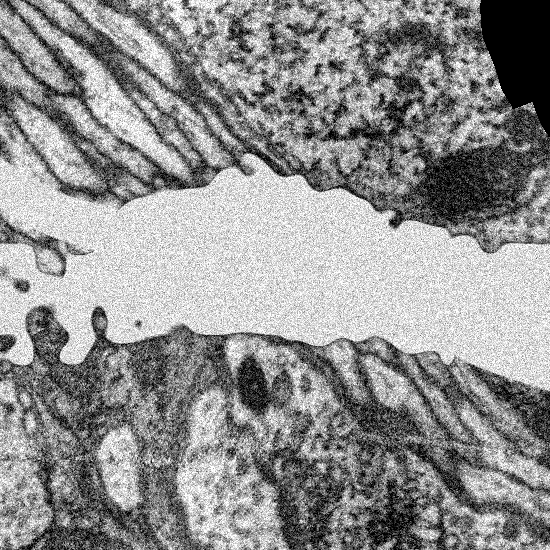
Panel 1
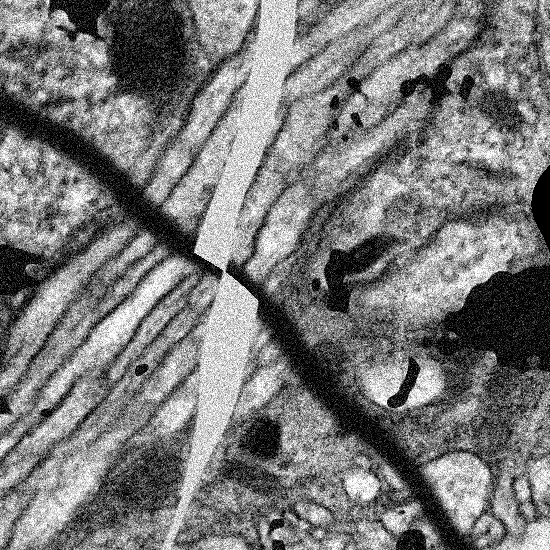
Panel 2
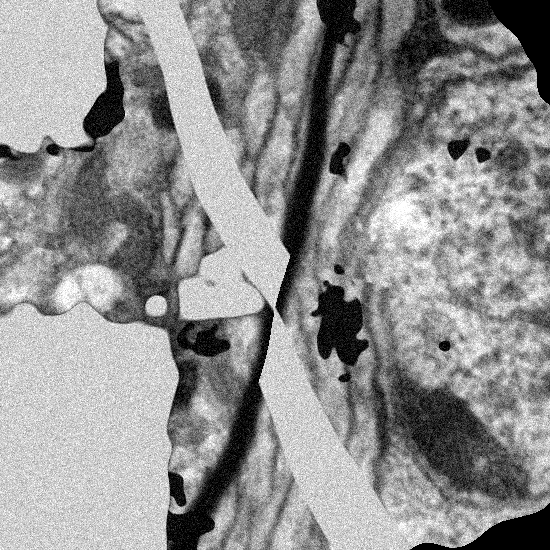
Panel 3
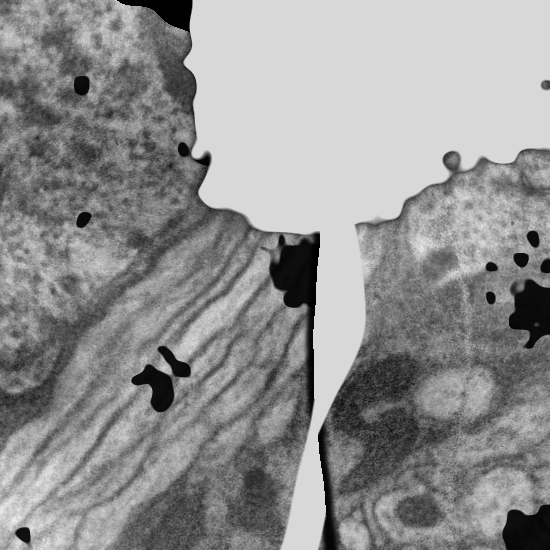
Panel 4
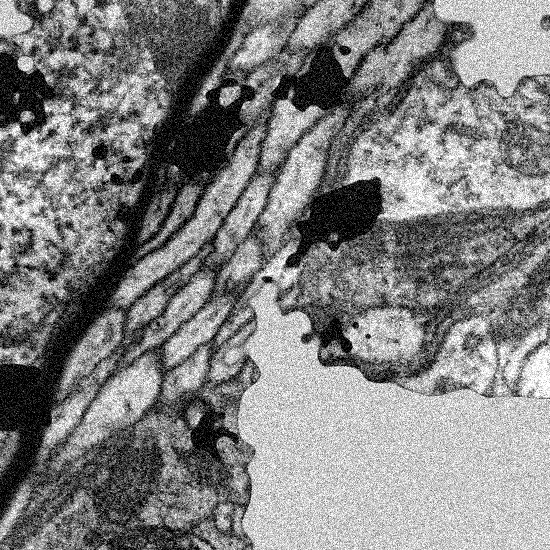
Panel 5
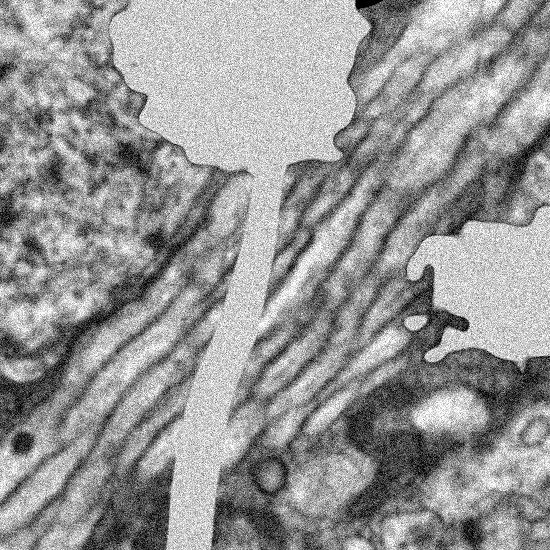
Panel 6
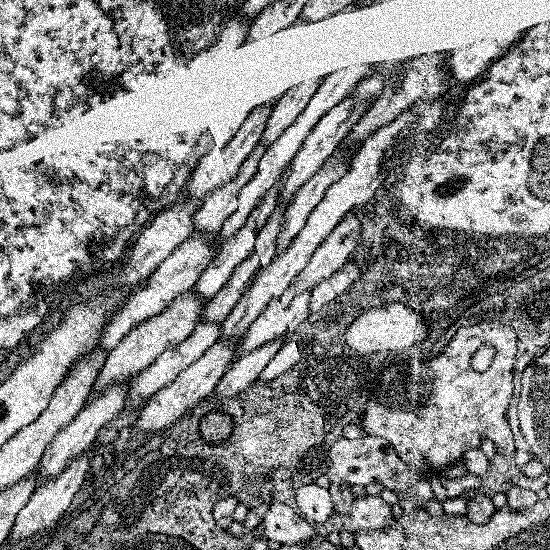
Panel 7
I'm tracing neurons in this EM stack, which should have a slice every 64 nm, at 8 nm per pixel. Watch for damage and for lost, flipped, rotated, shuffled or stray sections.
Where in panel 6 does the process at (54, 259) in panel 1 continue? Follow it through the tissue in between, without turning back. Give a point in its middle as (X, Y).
(315, 424)

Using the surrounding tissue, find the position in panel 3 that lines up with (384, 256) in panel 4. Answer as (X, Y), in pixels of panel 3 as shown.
(225, 384)

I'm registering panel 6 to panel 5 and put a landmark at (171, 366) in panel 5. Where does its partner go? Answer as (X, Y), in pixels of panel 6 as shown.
(260, 433)

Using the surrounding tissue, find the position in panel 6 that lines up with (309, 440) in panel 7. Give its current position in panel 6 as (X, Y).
(352, 488)

